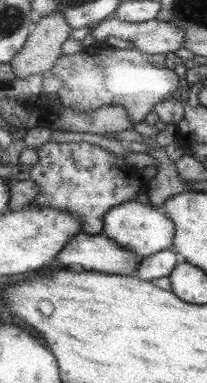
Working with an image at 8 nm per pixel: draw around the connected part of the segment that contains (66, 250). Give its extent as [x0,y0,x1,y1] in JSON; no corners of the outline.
[55,231,142,276]

